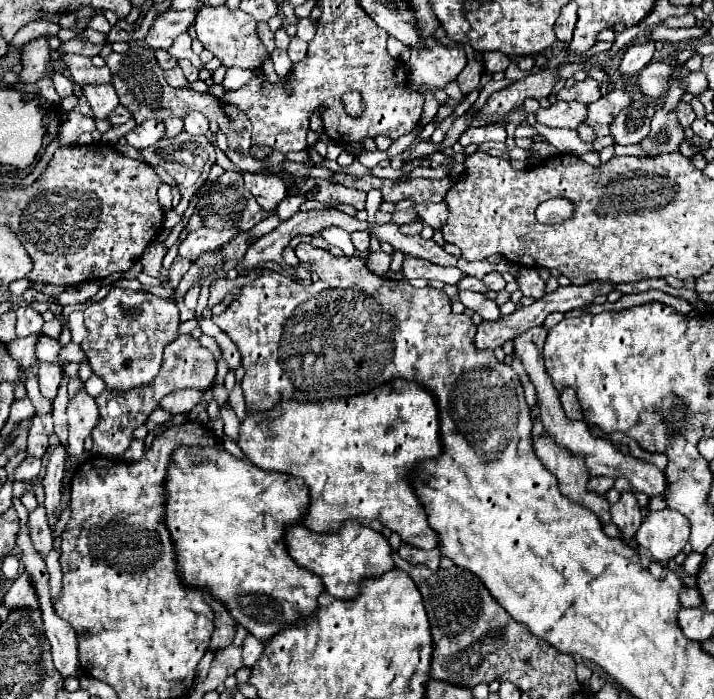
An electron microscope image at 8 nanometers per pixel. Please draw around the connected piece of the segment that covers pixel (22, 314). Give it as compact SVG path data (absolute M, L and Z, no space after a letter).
M19 305L15 309L17 315L17 337L27 337L31 333L39 333L43 327L43 317L29 305Z

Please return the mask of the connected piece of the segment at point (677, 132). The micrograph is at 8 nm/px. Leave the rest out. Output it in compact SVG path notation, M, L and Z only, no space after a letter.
M673 79L669 91L663 97L663 107L655 113L651 121L651 133L639 143L647 157L663 155L663 153L677 153L685 135L679 119L675 115L675 107L683 101L683 79Z

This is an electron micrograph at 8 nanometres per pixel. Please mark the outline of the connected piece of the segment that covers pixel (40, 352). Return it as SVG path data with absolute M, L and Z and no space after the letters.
M41 335L39 337L39 343L37 343L36 347L36 356L39 362L53 363L53 361L57 361L57 365L59 367L67 367L67 361L61 361L55 353L61 353L61 349L63 349L63 345L57 341L57 339L51 339L51 337L47 337L47 335Z

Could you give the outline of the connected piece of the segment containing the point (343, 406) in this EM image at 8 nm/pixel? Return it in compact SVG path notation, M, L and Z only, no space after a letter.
M393 379L367 393L331 399L319 403L283 401L271 411L247 413L241 423L241 451L251 463L265 471L281 471L293 477L301 477L311 491L311 509L303 517L303 525L317 533L337 533L345 521L371 521L377 519L383 527L399 533L403 543L419 549L439 547L439 535L431 529L427 513L409 481L409 473L415 463L439 457L441 437L437 405L431 391L417 381Z

